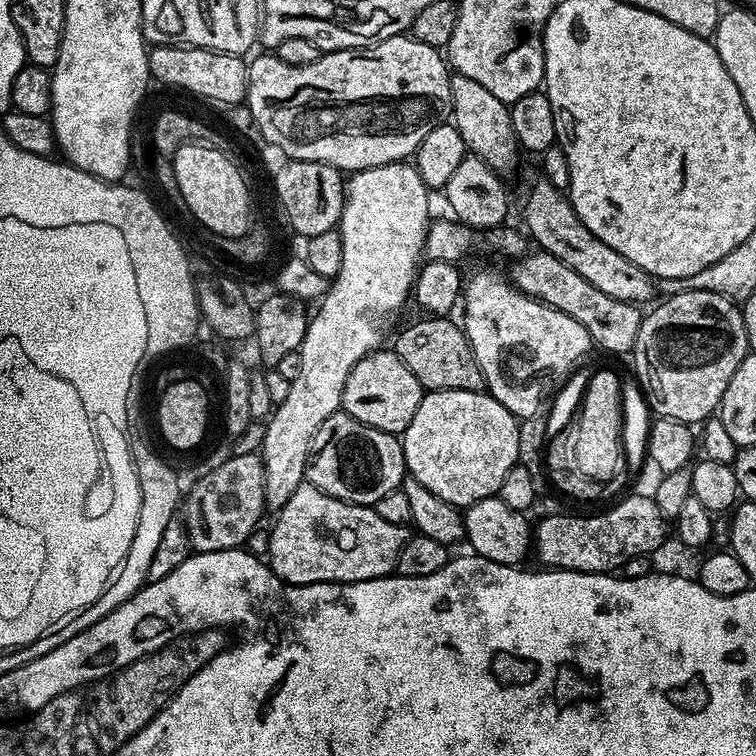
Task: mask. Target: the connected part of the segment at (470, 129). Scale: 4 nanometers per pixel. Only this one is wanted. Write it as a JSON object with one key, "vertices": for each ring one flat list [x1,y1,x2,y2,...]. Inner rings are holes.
{"vertices":[[459,74,452,76,450,94,452,95,451,119,456,125,458,134,462,134,465,149,471,155,482,158,482,162,486,162,486,166,490,166,495,172,507,174,516,164,516,152,521,151,514,134,514,126,510,122,509,105,494,98,494,94,486,90,486,86,478,86,474,78,466,78]]}

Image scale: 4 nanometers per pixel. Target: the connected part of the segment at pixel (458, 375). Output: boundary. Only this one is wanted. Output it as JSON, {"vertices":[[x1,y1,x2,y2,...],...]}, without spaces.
{"vertices":[[420,318,409,328,400,332,394,351,402,362,406,362,406,370,418,378,420,387,437,392,438,390,470,390,481,391,485,387,484,375,474,358,474,350,470,346,468,336,463,327,452,318]]}

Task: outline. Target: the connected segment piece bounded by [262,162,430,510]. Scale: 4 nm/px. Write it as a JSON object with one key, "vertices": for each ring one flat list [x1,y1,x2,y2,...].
{"vertices":[[401,162,398,164,387,164,386,166,374,166,367,168,361,172,351,173,347,177,346,187,344,189,344,209,340,215,338,231,342,238,342,270,329,283,328,292,325,293,323,299,319,301,317,312,311,313,308,321,308,329,304,335,303,342,300,343,300,369,298,370,298,378,294,378,290,386,290,394,286,394,286,402,275,405,270,419,267,421,265,438,262,447,262,457,264,461,264,499,267,507,272,510,278,510,290,498,290,494,294,494,294,490,298,490,300,484,305,483,304,471,306,470,306,462,308,461,308,451,310,450,310,442,314,438,314,434,318,434,318,430,322,426,322,422,326,418,330,418,335,412,341,411,342,405,342,390,346,386,346,378,350,378,350,370,354,370,354,366,358,366,358,362,363,356,368,356,371,352,377,351,381,347,380,344,384,340,384,335,388,332,388,327,392,324,392,315,403,306,404,303,409,303,410,297,414,292,416,282,416,274,420,270,422,257,426,252,428,243,428,229,430,227,430,215,428,216,428,196,430,196,429,188,422,182,422,178,418,174,415,163]]}

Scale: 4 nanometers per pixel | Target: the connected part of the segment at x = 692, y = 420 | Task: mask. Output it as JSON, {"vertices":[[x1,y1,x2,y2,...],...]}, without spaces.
{"vertices":[[690,290,671,293,652,313,640,322,634,357,636,356,636,376,640,391,647,400,648,407,656,416,680,420,689,426,699,425,709,419,719,409,722,394,734,378,734,370,749,355,746,342,746,326,742,326,742,314,733,301,717,292]]}

